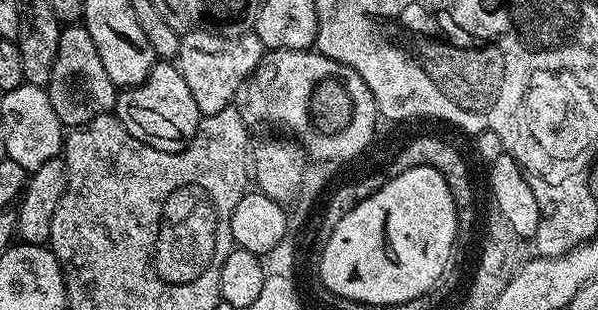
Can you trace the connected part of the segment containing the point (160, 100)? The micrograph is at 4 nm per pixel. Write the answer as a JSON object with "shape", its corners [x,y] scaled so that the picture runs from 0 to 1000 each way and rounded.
{"shape":[[[271,190],[261,194],[234,274],[204,290],[194,310],[189,371],[206,400],[209,423],[222,435],[222,448],[236,448],[236,461],[263,474],[263,487],[284,494],[303,487],[319,458],[336,374],[298,206]]]}

